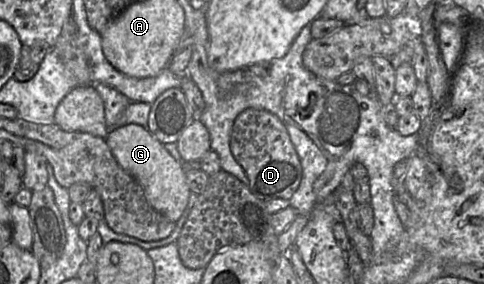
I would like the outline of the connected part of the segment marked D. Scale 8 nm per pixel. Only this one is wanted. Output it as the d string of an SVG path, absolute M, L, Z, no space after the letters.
M249 108L236 118L230 138L230 149L249 179L251 192L263 201L290 200L302 180L303 170L286 127L273 113Z

